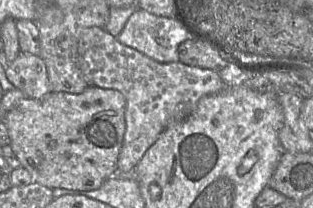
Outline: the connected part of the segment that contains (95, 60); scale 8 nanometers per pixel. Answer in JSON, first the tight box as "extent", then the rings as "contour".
{"extent":[78,28,227,174],"contour":[[[104,28],[85,29],[78,41],[79,68],[88,86],[120,91],[126,99],[126,130],[118,157],[118,173],[132,174],[145,152],[156,142],[160,134],[171,124],[185,119],[197,106],[199,100],[207,95],[219,93],[227,86],[216,70],[189,66],[181,61],[160,63],[145,56],[134,48],[121,44],[117,38]]]}

